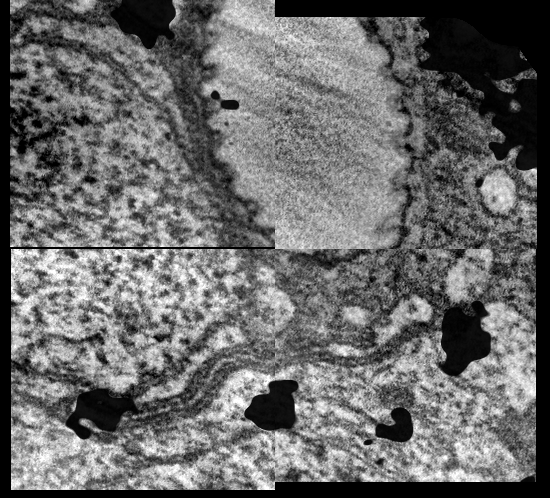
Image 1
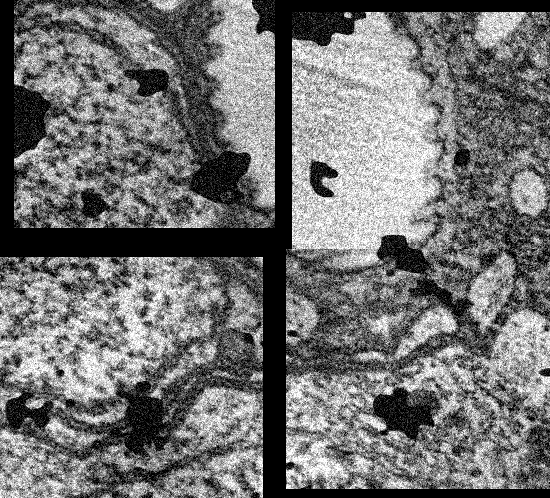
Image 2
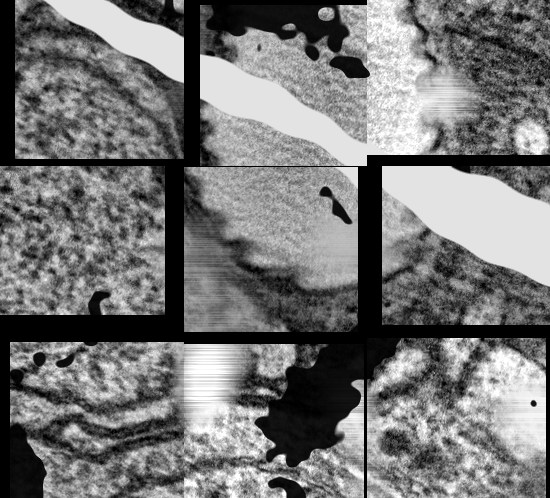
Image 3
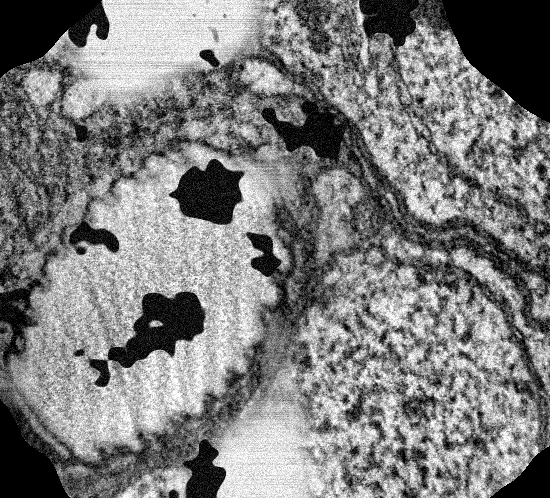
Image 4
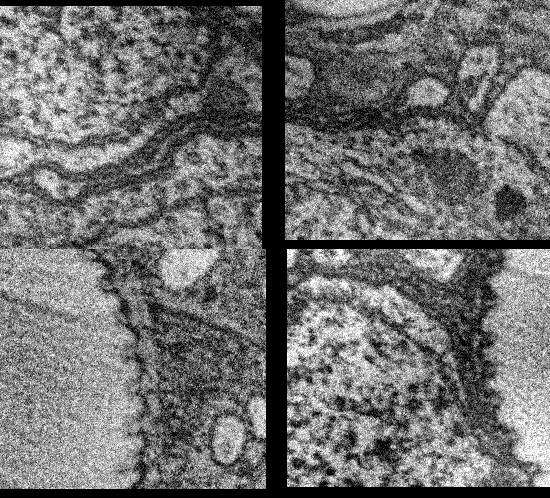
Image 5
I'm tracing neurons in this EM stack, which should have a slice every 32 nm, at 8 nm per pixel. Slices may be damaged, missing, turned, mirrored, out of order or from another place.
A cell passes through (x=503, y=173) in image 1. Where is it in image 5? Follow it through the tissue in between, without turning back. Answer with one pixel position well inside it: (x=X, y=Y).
(x=230, y=436)

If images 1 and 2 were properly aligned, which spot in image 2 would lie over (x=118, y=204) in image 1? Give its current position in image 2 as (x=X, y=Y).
(x=122, y=185)

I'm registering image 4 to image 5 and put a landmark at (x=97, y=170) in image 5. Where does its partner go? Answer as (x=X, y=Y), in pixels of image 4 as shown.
(x=505, y=276)

